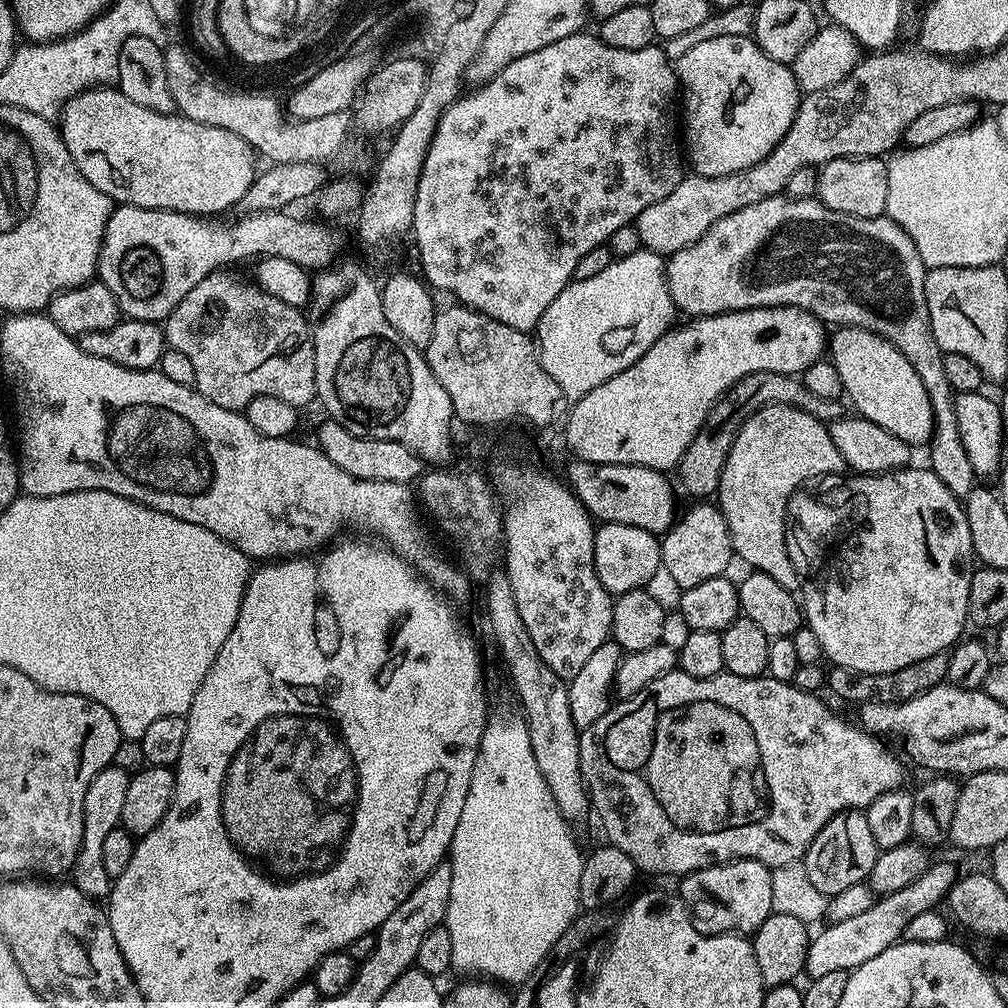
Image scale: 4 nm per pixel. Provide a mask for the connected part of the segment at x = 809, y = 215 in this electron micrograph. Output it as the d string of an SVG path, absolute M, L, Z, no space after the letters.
M787 194L771 196L762 202L754 202L754 206L746 206L734 214L728 214L726 218L714 222L714 226L710 226L710 230L706 230L706 234L702 238L698 238L698 242L678 250L673 256L667 257L666 260L670 298L676 303L677 309L683 315L685 312L685 317L717 316L723 312L741 312L751 308L801 308L810 314L814 314L817 320L825 325L865 328L874 334L878 334L882 339L889 340L900 351L902 358L906 358L906 362L910 362L910 366L914 366L918 378L922 378L922 386L926 386L926 394L930 396L930 406L934 410L934 430L932 431L930 447L927 449L927 451L929 450L929 461L927 460L927 463L930 465L932 473L944 483L946 490L953 492L957 498L965 498L972 493L973 488L977 487L978 478L970 466L970 458L966 456L966 449L962 446L962 438L958 434L958 418L954 414L956 396L946 378L946 370L943 365L945 352L938 346L938 342L934 338L934 330L930 326L930 314L926 306L926 290L924 289L925 271L922 258L918 254L910 234L906 234L906 230L902 230L902 226L898 226L893 220L888 219L887 215L878 218L854 218L846 214L838 214L838 210L830 210L819 198L793 200Z

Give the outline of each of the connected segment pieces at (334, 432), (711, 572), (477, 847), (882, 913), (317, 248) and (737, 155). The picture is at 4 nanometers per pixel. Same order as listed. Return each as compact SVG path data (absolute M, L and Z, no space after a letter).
M328 418L325 421L325 424L316 432L315 443L320 452L326 454L326 458L330 458L334 466L346 470L346 474L366 482L398 482L411 485L419 481L425 471L425 461L406 446L402 446L402 442L375 440L358 434L350 434L350 430L346 430L346 426L342 426L336 420Z
M696 502L693 508L683 509L676 523L663 533L660 540L660 562L663 571L683 590L698 586L710 578L718 578L729 570L728 563L734 560L730 530L719 507L712 502Z
M515 707L504 708L501 712L493 711L488 717L488 725L482 734L482 742L478 750L478 758L474 762L474 774L470 778L470 790L466 794L466 802L462 802L462 814L458 818L458 826L454 826L454 838L450 849L452 878L450 880L450 906L444 915L443 927L450 930L450 938L454 945L453 969L460 972L485 972L485 977L505 985L518 986L550 954L550 946L562 938L562 933L574 918L582 911L580 902L580 883L584 869L585 853L580 852L576 840L572 837L569 821L558 810L558 802L554 802L554 794L550 794L550 786L546 786L546 778L542 778L542 770L538 770L538 762L534 758L534 750L530 746L530 730L524 721L523 711Z
M931 863L918 879L902 886L902 890L894 894L879 897L864 914L837 924L829 923L817 936L815 933L809 939L804 972L811 978L822 978L822 974L830 974L834 970L848 972L870 962L870 958L878 958L882 950L903 937L906 925L913 918L931 908L939 909L957 879L958 871L954 865Z
M121 204L113 207L112 216L106 222L106 230L102 238L102 246L100 247L100 266L98 269L98 279L110 290L110 294L114 294L114 298L118 302L121 313L130 320L150 320L153 322L163 322L167 320L178 302L182 302L182 298L186 298L186 294L190 294L190 290L194 290L194 286L198 286L198 282L202 282L202 278L206 278L211 272L218 272L227 269L227 264L236 264L239 260L252 260L256 255L260 258L269 256L277 256L278 258L290 258L290 262L298 262L298 266L309 270L324 270L329 267L337 259L336 256L336 236L330 229L314 224L310 220L295 220L291 211L282 212L250 212L241 215L241 220L236 220L233 224L227 224L224 218L201 218L186 212L167 212L161 208L139 208L133 204Z
M735 36L734 38L710 38L710 42L698 42L698 46L690 46L689 52L682 54L680 60L675 61L676 78L678 81L679 91L682 93L682 140L686 145L686 160L692 163L691 171L697 176L729 176L738 170L746 170L758 162L762 162L782 142L786 130L796 117L796 111L802 99L802 89L800 83L796 81L796 75L792 72L791 67L766 54L757 46L752 36Z

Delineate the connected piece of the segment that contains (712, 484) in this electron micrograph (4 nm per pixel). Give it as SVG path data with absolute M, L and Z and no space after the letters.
M759 372L742 378L713 406L712 413L708 415L708 421L704 423L694 442L680 459L678 465L680 480L684 483L685 490L690 495L696 496L692 498L712 498L719 493L722 470L726 466L730 448L734 446L734 440L740 428L759 408L765 408L773 402L785 404L791 408L801 408L825 422L834 421L846 412L845 405L840 400L827 400L810 394L810 390L806 390L803 379L787 372Z

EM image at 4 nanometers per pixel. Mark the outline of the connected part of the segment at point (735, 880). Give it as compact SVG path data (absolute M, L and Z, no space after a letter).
M729 860L726 864L715 864L709 868L700 868L697 872L689 872L679 881L680 896L683 903L690 906L692 925L707 936L723 936L725 934L754 934L762 922L771 916L772 899L770 898L770 878L772 869L757 860Z

